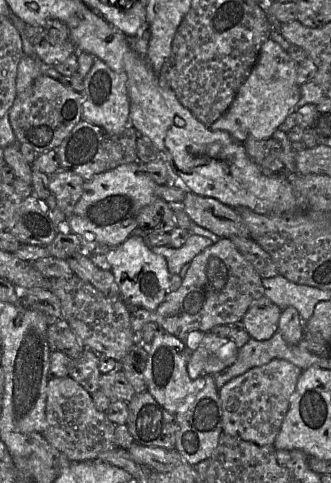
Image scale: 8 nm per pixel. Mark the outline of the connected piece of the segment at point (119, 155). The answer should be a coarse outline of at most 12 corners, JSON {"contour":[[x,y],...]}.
{"contour":[[85,119],[58,147],[85,181],[139,162],[131,125],[111,135]]}

